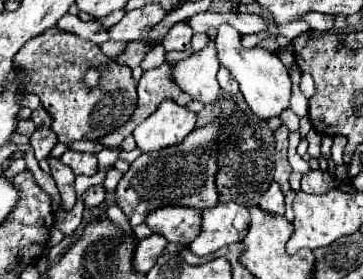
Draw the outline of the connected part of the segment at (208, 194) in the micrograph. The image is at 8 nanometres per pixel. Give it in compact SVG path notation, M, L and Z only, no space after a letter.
M214 120L202 128L196 128L180 144L174 144L164 150L140 154L124 172L114 194L122 212L128 216L130 226L138 226L146 220L150 210L158 206L190 206L206 210L218 204L216 174L218 174L218 136L220 122Z

